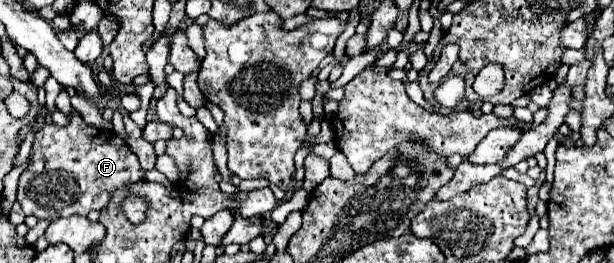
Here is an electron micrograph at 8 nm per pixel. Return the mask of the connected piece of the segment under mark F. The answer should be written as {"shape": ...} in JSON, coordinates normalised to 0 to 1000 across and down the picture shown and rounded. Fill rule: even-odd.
{"shape":[[[117,430],[107,483],[75,468],[55,513],[52,620],[33,665],[26,749],[42,817],[85,840],[91,825],[143,817],[153,795],[166,802],[189,719],[215,711],[231,681],[235,643],[202,529],[186,498],[147,483],[127,430]]]}

